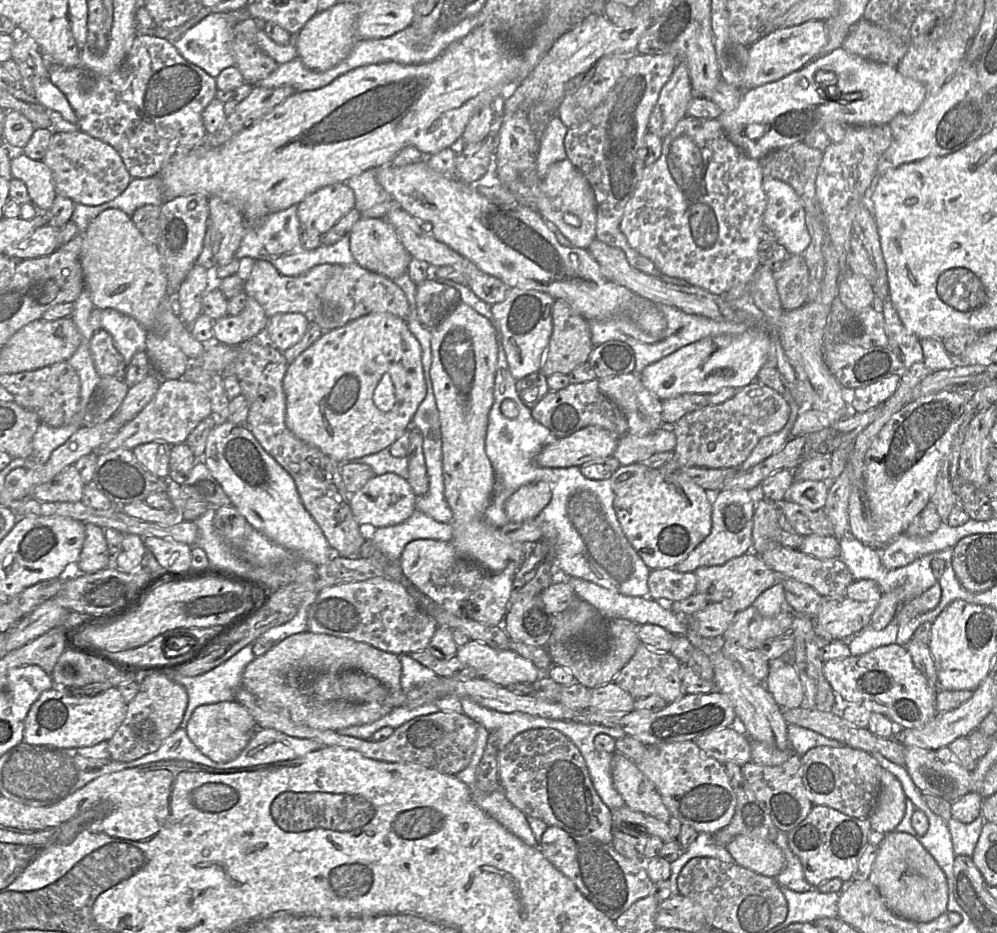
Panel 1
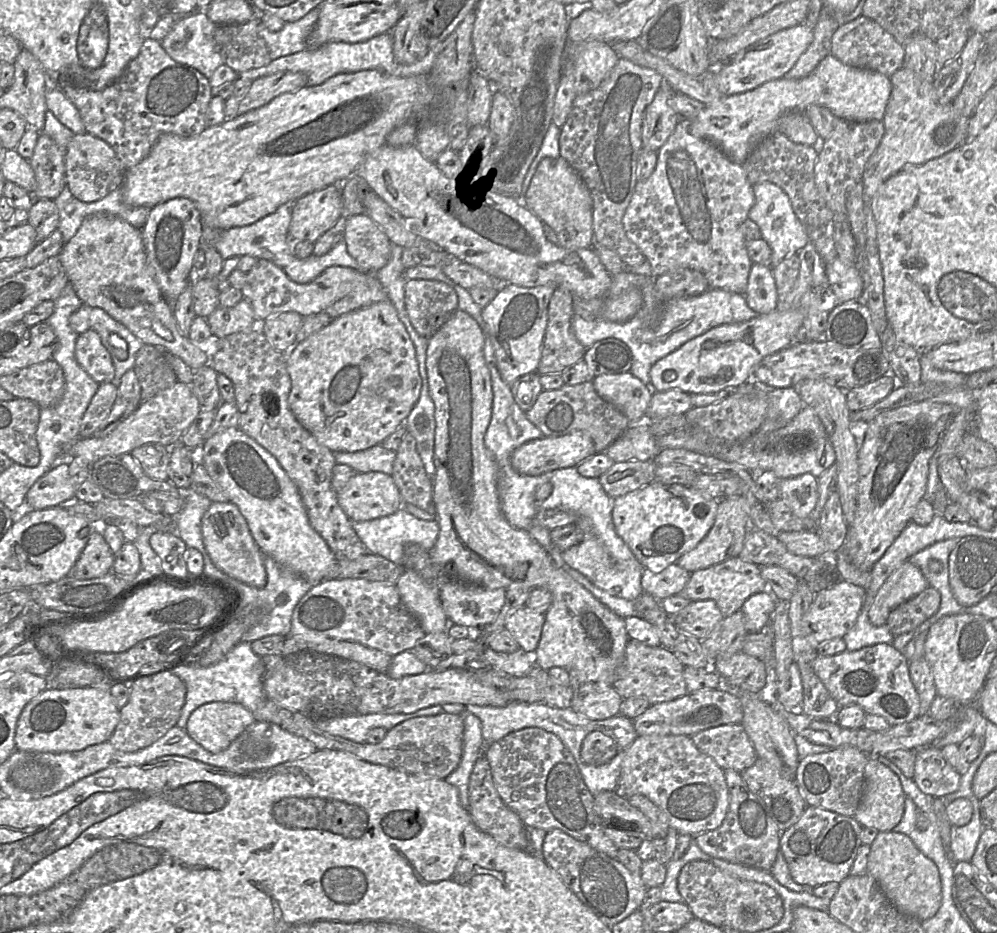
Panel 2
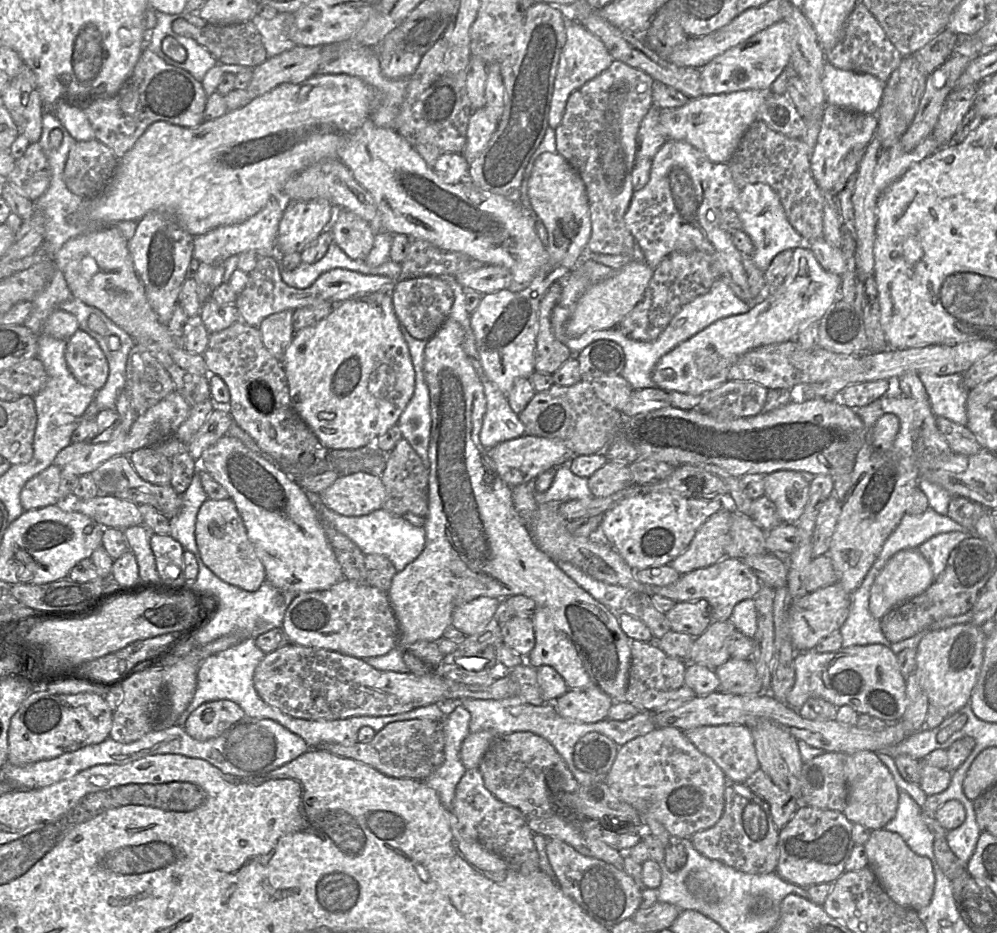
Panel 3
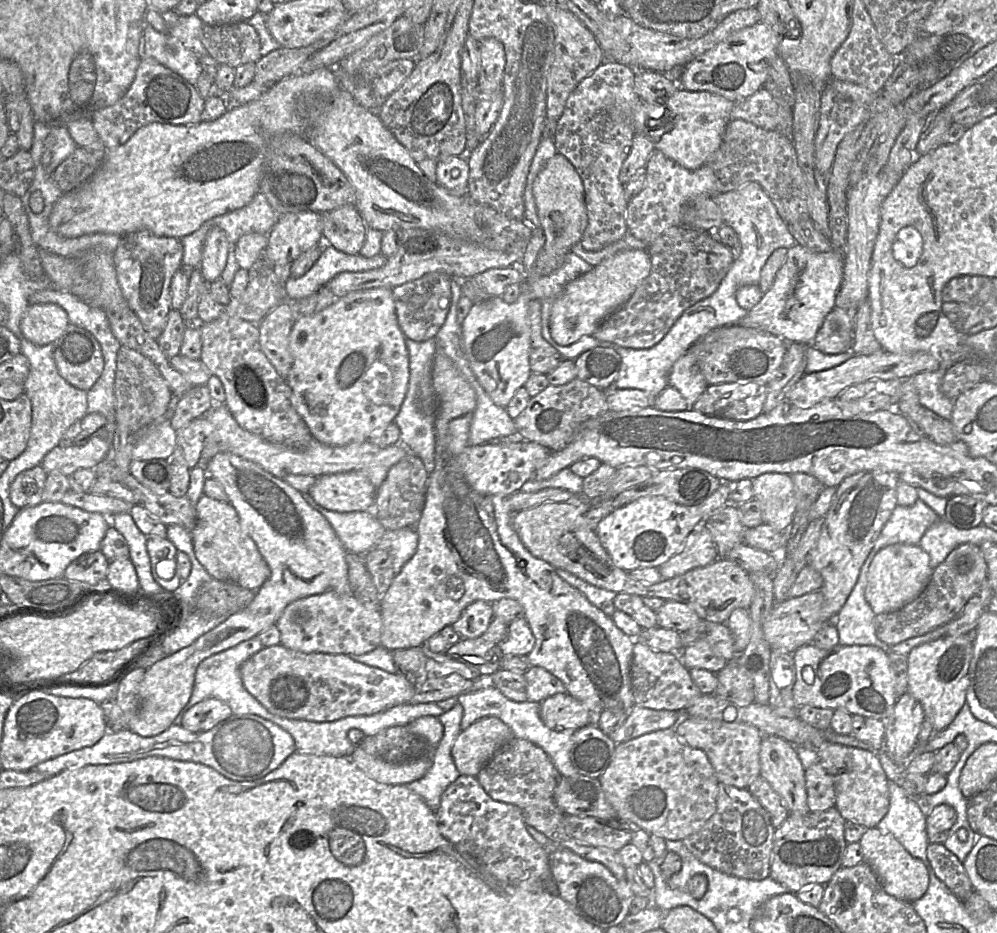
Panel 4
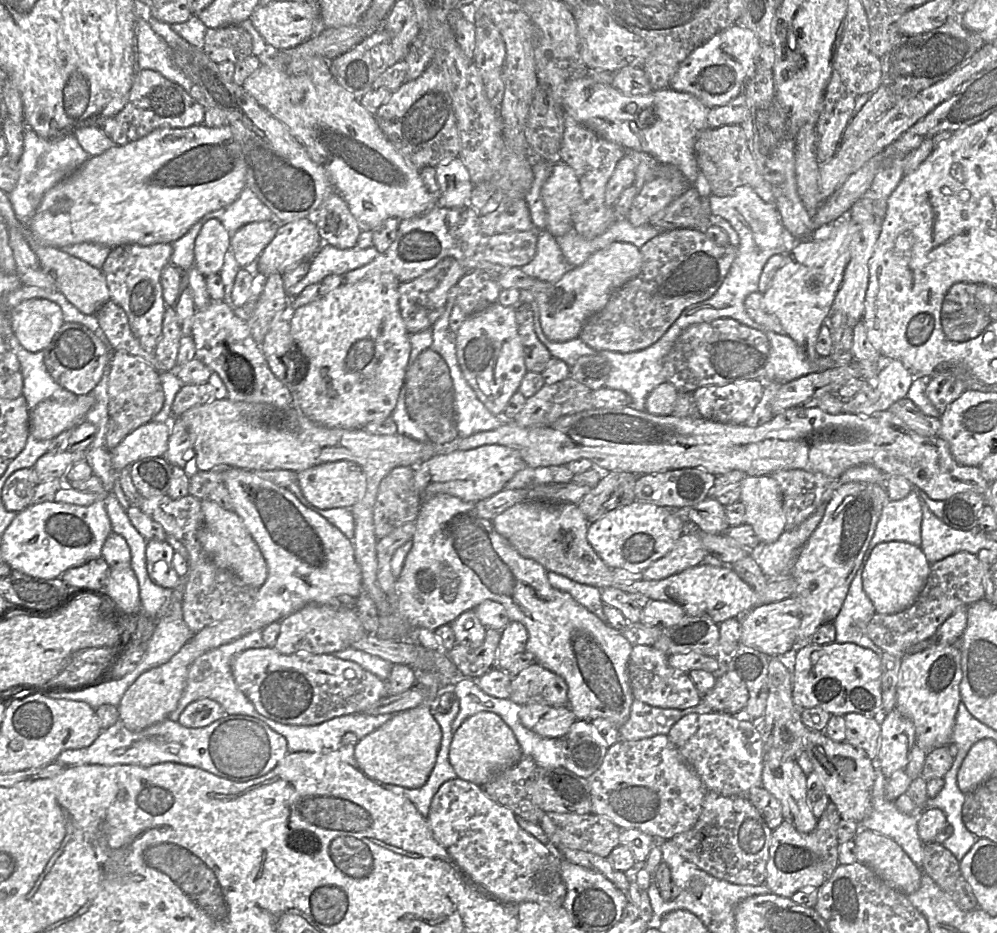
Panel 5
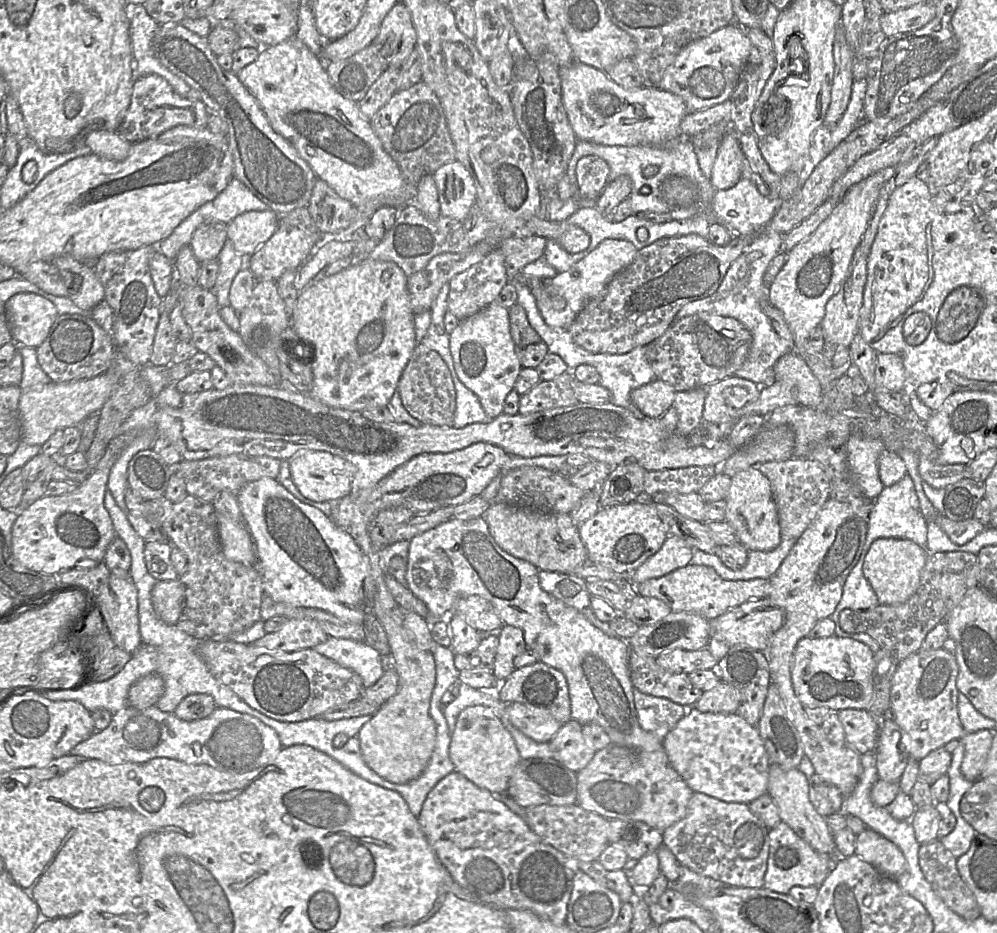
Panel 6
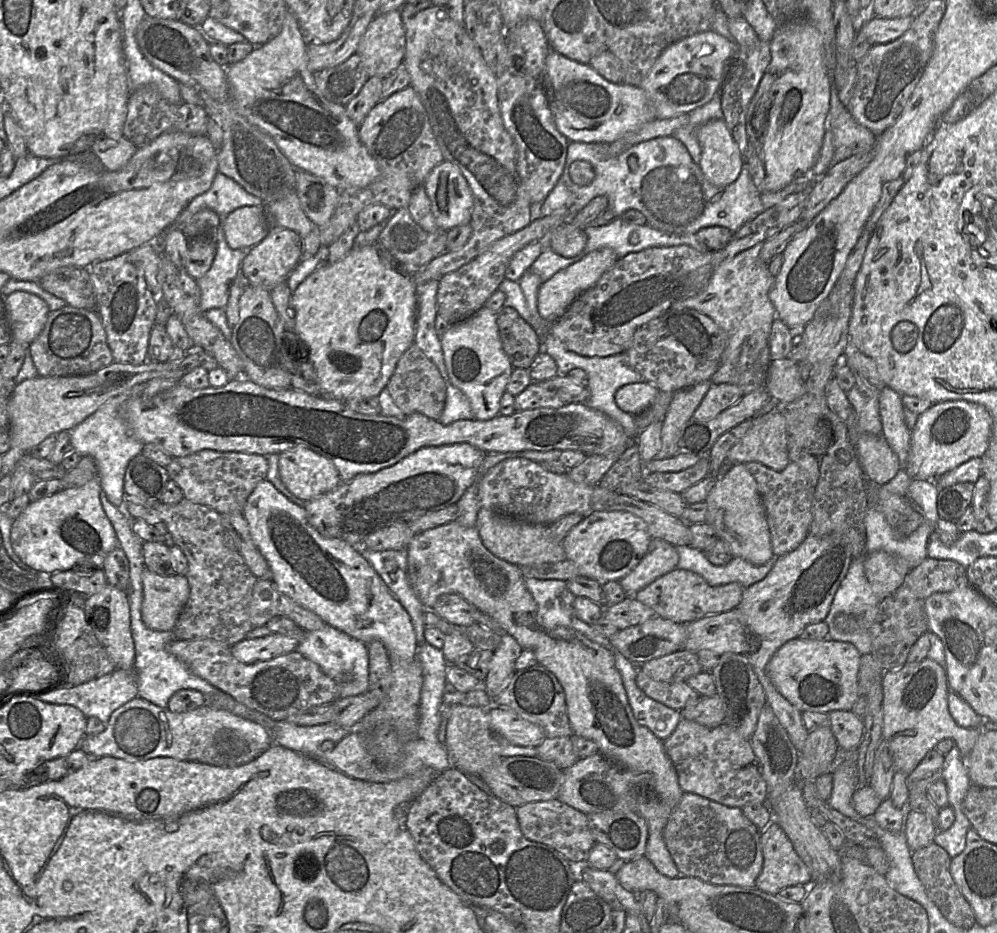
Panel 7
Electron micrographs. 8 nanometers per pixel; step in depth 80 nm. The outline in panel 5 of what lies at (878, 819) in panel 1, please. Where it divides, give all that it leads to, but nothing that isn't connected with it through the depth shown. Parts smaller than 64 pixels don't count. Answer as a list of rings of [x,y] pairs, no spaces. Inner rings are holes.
[[[809,728],[803,739],[803,746],[841,818],[860,823],[868,817],[872,811],[875,760],[872,760],[861,748],[846,741],[836,742],[824,732]]]

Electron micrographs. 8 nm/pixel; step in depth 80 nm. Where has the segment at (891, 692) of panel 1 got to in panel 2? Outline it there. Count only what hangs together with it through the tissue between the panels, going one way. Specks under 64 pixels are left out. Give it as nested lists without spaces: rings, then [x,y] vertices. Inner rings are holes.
[[[878,643],[855,651],[818,656],[814,671],[840,707],[859,705],[867,714],[884,717],[891,725],[920,716],[920,700],[910,678],[910,663],[892,644]]]

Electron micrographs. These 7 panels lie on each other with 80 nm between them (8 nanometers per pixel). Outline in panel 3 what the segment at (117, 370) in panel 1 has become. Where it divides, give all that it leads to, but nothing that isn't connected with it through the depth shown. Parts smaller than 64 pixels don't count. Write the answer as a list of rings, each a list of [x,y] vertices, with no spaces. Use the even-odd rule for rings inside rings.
[[[78,329],[67,341],[65,350],[67,366],[82,385],[99,390],[109,375],[105,353],[98,342],[85,331]]]

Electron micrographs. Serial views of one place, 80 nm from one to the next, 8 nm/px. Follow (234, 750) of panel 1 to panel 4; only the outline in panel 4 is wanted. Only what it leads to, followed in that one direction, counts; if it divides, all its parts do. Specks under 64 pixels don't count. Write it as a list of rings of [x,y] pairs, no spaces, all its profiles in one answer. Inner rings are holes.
[[[208,698],[189,708],[182,717],[181,725],[191,732],[208,731],[232,714],[225,702]]]

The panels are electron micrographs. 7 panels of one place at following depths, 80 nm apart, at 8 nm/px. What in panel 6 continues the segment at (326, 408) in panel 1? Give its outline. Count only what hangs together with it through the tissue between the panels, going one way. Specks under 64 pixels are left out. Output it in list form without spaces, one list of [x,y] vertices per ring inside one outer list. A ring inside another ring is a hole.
[[[361,257],[361,258],[357,258],[354,263],[349,266],[348,268],[334,274],[331,276],[327,276],[319,281],[317,281],[316,283],[305,287],[303,290],[301,290],[299,292],[297,301],[296,301],[296,305],[295,305],[295,309],[294,309],[294,313],[291,317],[291,325],[295,331],[295,333],[297,334],[297,336],[300,338],[300,340],[302,342],[305,342],[307,344],[310,345],[310,353],[311,353],[311,348],[312,348],[312,357],[311,357],[311,369],[313,372],[313,387],[312,390],[310,391],[310,395],[312,395],[313,397],[315,397],[316,399],[318,399],[319,401],[321,401],[322,403],[330,406],[330,407],[336,407],[336,408],[342,408],[342,409],[347,409],[350,411],[362,411],[363,409],[366,408],[373,408],[376,406],[387,406],[387,404],[389,403],[391,397],[393,396],[393,394],[396,392],[397,390],[397,384],[398,381],[400,379],[400,376],[402,374],[403,369],[405,368],[409,358],[411,357],[413,350],[415,348],[416,345],[416,337],[415,337],[415,330],[414,330],[414,312],[412,310],[411,307],[411,303],[410,303],[410,298],[409,298],[409,293],[408,293],[408,289],[407,289],[407,279],[408,276],[403,272],[403,270],[394,262],[391,261],[381,261],[381,260],[374,260],[370,257]]]

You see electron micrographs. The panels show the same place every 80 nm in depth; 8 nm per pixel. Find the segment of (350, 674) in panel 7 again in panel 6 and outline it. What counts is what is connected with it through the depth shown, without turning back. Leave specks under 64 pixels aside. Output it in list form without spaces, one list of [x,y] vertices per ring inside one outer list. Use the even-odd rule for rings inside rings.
[[[329,637],[313,649],[340,666],[356,672],[365,688],[374,685],[385,673],[381,655],[364,642]]]

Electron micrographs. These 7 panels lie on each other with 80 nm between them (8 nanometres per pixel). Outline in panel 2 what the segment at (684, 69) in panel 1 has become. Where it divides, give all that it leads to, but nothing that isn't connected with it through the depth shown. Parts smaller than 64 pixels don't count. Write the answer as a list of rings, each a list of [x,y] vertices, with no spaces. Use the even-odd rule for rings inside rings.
[[[663,83],[644,112],[642,149],[658,151],[675,130],[681,117],[670,107],[669,99],[675,91]]]

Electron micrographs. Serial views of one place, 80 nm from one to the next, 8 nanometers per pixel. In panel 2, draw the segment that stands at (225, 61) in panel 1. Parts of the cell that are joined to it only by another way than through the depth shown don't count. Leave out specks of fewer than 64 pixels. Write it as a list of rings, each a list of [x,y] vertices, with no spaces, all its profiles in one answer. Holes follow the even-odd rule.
[[[206,13],[183,16],[160,43],[174,60],[197,69],[209,79],[216,68],[224,64],[221,54],[216,50],[216,26]],[[182,41],[185,42],[184,47],[175,49],[174,44]]]

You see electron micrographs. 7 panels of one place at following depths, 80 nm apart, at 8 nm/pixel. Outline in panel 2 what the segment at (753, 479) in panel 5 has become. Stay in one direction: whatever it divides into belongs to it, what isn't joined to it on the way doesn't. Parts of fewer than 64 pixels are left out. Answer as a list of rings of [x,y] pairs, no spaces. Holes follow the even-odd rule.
[[[811,474],[780,478],[779,489],[780,499],[800,518],[808,517],[816,506],[818,485],[817,479]]]

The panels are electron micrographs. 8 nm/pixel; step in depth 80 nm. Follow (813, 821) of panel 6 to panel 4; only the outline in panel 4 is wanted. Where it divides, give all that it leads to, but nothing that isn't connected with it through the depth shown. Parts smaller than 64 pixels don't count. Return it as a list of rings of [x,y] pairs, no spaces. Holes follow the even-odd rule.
[[[764,735],[760,748],[760,775],[781,796],[790,814],[810,812],[805,769],[793,744],[778,736]]]

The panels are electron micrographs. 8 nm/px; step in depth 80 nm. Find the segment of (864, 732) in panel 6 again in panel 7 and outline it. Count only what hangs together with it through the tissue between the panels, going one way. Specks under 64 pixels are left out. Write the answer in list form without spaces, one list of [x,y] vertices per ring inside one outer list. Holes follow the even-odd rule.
[[[835,710],[828,715],[840,749],[856,753],[864,733],[862,720],[851,710]]]

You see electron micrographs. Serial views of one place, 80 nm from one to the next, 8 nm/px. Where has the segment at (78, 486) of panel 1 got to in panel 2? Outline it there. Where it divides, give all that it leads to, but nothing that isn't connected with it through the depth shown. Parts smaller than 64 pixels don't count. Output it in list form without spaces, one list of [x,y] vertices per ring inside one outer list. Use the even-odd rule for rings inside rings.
[[[57,461],[27,491],[26,504],[32,510],[66,506],[75,500],[76,487],[70,480],[67,461]]]

